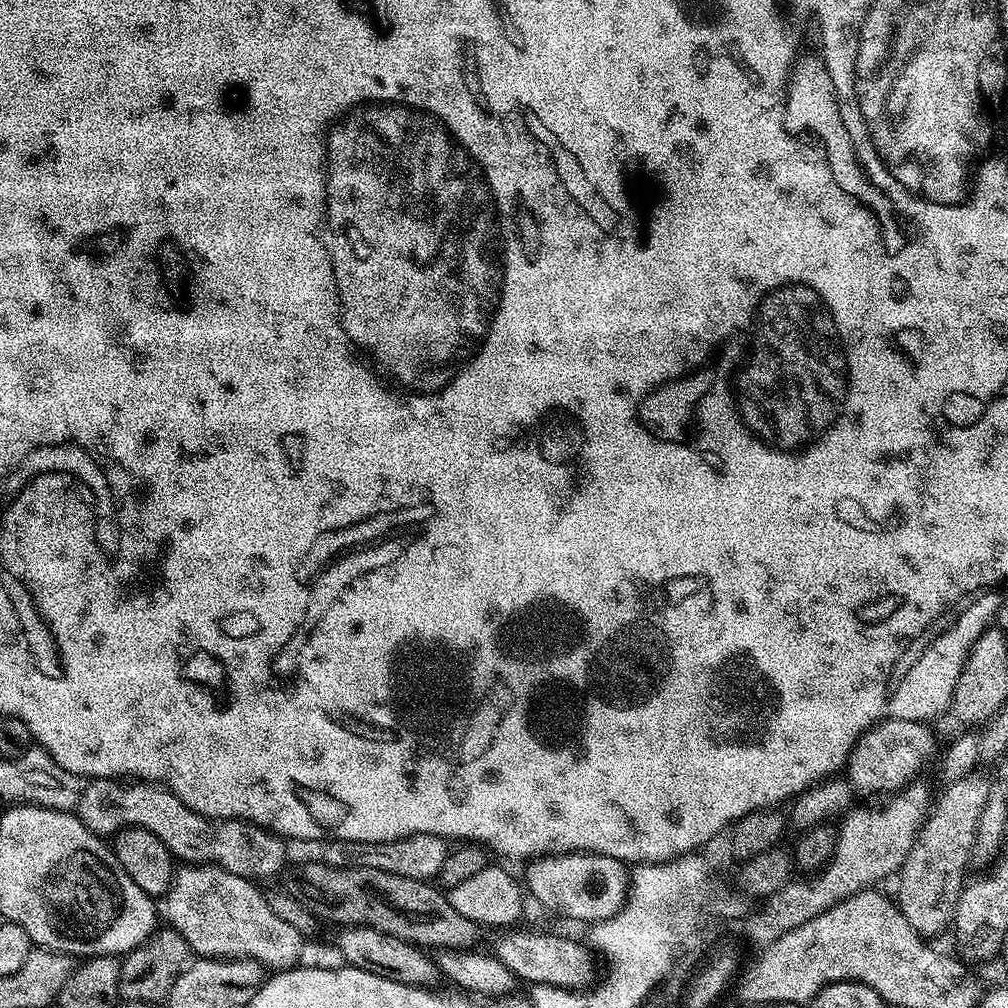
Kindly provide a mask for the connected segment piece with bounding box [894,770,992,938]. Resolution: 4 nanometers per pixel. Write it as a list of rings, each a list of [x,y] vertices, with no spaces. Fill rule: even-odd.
[[[975,770],[968,776],[951,781],[948,789],[935,797],[924,828],[918,834],[910,854],[906,854],[906,862],[902,862],[895,881],[895,903],[906,922],[910,922],[922,938],[938,935],[947,924],[949,927],[955,921],[958,898],[969,875],[968,864],[973,863],[978,820],[982,818],[982,810],[992,789],[992,780],[981,772]]]

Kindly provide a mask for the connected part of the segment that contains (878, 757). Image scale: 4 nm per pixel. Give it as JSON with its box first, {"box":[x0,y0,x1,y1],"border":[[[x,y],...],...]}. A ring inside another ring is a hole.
{"box":[846,720,932,793],"border":[[[882,720],[864,729],[848,754],[846,776],[857,793],[891,793],[911,783],[916,771],[932,752],[932,736],[927,723],[918,720]]]}

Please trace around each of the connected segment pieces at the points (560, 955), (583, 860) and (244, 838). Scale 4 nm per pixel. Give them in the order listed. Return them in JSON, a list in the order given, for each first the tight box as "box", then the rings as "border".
[{"box":[491,926,590,989],"border":[[[520,926],[511,930],[500,930],[495,933],[491,951],[516,975],[517,981],[528,983],[528,986],[550,984],[559,988],[575,989],[588,976],[590,964],[581,946],[564,936],[551,936],[548,932],[523,932]]]},{"box":[522,852,630,920],"border":[[[566,852],[529,859],[526,867],[522,880],[527,895],[568,920],[608,920],[624,906],[630,876],[623,860],[597,852]]]},{"box":[78,778,285,882],"border":[[[96,778],[84,784],[84,792],[80,795],[78,805],[80,821],[91,832],[101,838],[111,837],[122,828],[145,828],[150,830],[171,850],[177,861],[190,864],[214,864],[217,868],[226,870],[230,874],[238,874],[242,878],[253,882],[260,882],[263,876],[276,876],[284,868],[285,841],[275,832],[251,824],[249,820],[211,820],[208,816],[198,814],[186,806],[174,795],[169,788],[155,782],[124,782],[116,778]]]}]

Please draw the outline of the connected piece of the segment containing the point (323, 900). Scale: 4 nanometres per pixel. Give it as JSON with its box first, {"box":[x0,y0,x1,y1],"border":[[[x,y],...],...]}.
{"box":[294,862,478,950],"border":[[[323,862],[308,864],[296,876],[294,895],[317,921],[382,930],[382,934],[402,938],[402,942],[423,950],[468,950],[473,947],[478,932],[478,926],[470,918],[462,918],[435,883],[402,878],[402,874],[390,874],[386,870],[335,868]]]}

